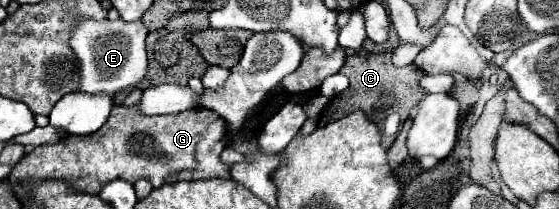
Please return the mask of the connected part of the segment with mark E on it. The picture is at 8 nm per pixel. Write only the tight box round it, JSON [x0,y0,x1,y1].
[71,21,149,93]

